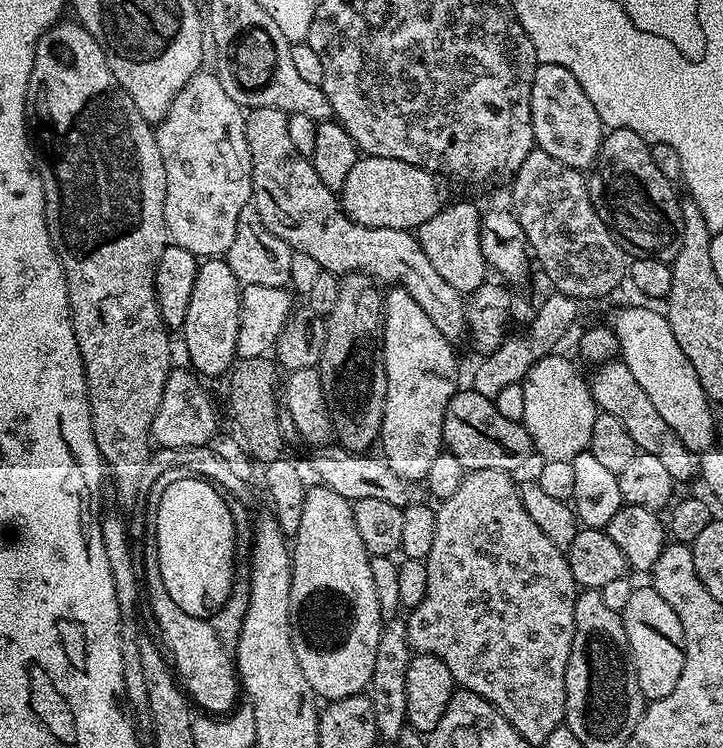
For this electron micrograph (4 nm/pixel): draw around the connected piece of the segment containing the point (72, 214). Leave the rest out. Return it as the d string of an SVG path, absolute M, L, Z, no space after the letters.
M64 18L53 24L36 43L34 66L28 79L26 123L35 156L36 170L40 173L40 181L44 187L48 233L52 239L52 248L55 250L56 257L60 260L62 270L66 274L72 325L78 342L78 350L82 354L82 362L84 363L84 377L88 387L88 405L92 411L94 442L100 451L101 461L106 465L110 484L112 480L113 486L116 487L117 498L124 504L132 504L136 500L136 495L138 495L138 500L142 492L140 479L143 478L144 471L148 468L148 444L150 445L152 440L154 414L162 400L162 390L168 373L174 364L172 361L172 344L168 341L170 330L164 325L160 317L160 311L156 305L156 288L152 284L158 258L162 258L162 250L168 247L170 243L166 218L164 217L166 210L166 166L162 162L162 150L158 150L153 125L149 124L146 118L142 118L142 114L138 114L138 106L134 106L130 94L126 94L126 90L122 90L122 82L118 82L118 78L114 78L114 70L110 70L110 62L106 62L106 54L102 50L102 46L98 46L94 34L90 34L90 30L86 30L83 24L72 18Z

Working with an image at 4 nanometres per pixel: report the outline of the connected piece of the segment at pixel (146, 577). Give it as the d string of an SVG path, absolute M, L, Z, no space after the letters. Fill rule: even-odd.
M148 530L140 544L144 547L142 588L146 593L146 604L148 600L148 608L156 619L157 630L160 631L159 639L170 657L171 667L179 683L197 709L204 708L200 710L208 714L227 714L233 711L238 704L238 673L233 653L224 648L220 637L210 630L204 617L186 614L186 610L182 610L182 606L177 606L174 598L166 594L162 570L158 570L158 542L155 531Z

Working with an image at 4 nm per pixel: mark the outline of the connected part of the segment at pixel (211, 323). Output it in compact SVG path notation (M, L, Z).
M204 258L199 261L194 288L190 293L190 310L186 310L182 335L184 348L188 351L187 363L201 377L223 377L237 359L241 287L240 280L234 274L234 270L230 270L227 259Z

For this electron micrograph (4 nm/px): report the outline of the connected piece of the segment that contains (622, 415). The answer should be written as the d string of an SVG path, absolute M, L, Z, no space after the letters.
M620 358L606 360L603 364L595 365L593 372L596 373L590 376L590 387L597 409L614 414L614 418L618 418L622 426L626 426L626 434L634 438L637 449L646 454L654 454L654 458L660 459L672 481L680 482L687 476L695 477L698 472L697 457L679 441L677 434L674 434L665 419L658 414L624 361Z

